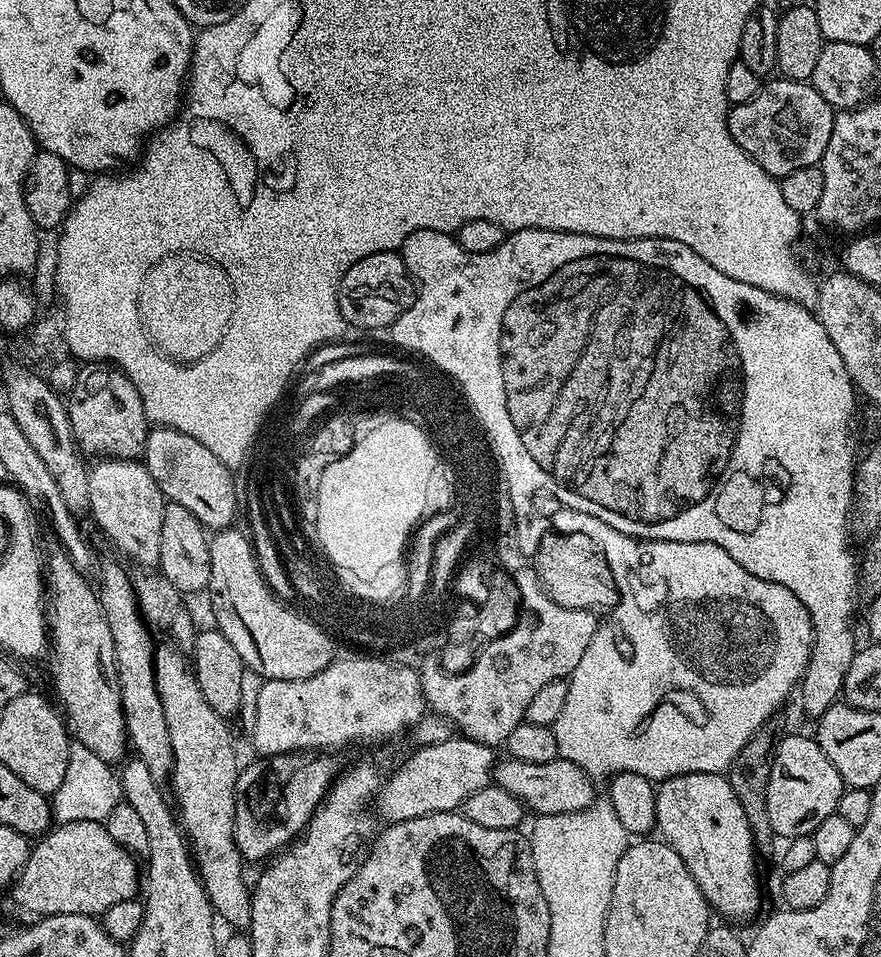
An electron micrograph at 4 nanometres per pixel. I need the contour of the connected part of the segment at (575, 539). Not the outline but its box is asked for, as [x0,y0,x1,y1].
[534,531,618,609]

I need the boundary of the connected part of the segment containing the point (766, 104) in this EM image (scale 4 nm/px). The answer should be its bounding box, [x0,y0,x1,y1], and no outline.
[728,78,835,178]

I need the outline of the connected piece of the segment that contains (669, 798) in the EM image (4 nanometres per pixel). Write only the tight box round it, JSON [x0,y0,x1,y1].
[656,772,760,920]

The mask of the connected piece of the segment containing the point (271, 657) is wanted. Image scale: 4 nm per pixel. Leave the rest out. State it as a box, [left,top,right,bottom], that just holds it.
[206,529,334,680]

